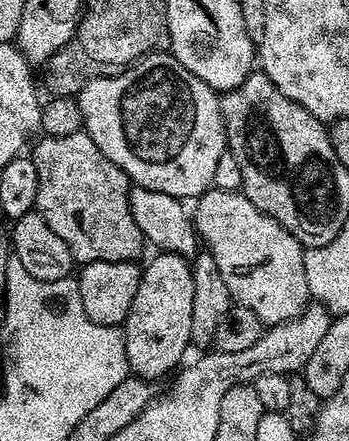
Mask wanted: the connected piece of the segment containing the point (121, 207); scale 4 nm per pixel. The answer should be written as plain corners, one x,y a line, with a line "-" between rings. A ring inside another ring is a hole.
86,132
59,137
39,136
33,142
32,156
36,163
36,176
40,179
40,188
36,190
36,211
44,223
48,223
48,227
68,243
75,262
139,260
144,238
140,227
136,227
136,219
132,219
132,182
120,167
116,167
116,163
112,163
112,159
108,159
108,155
104,155
104,151
100,151
100,147
96,147
96,143
92,143

